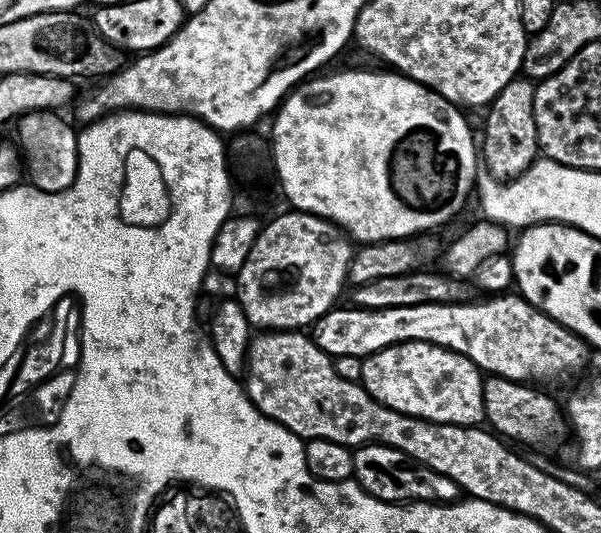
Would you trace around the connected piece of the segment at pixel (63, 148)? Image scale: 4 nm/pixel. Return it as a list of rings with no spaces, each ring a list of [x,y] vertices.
[[[52,110],[26,111],[16,120],[18,121],[17,135],[21,138],[19,151],[23,156],[23,167],[27,172],[27,179],[29,175],[28,182],[36,190],[47,193],[65,191],[77,180],[78,132],[73,131],[72,122],[64,123],[57,115],[60,114]]]

